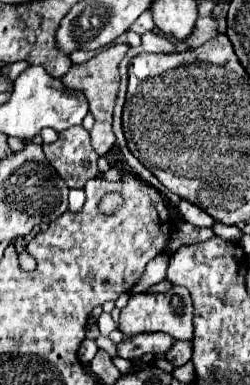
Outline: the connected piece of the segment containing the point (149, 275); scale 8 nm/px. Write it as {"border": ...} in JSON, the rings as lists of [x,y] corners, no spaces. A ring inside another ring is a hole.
{"border":[[[161,252],[159,256],[155,256],[155,258],[147,264],[147,268],[145,268],[143,276],[139,278],[139,284],[131,288],[131,292],[133,292],[133,294],[139,294],[139,292],[147,290],[149,286],[153,286],[153,284],[157,284],[157,282],[165,280],[167,260],[169,260],[169,254],[167,254],[167,252]]]}

